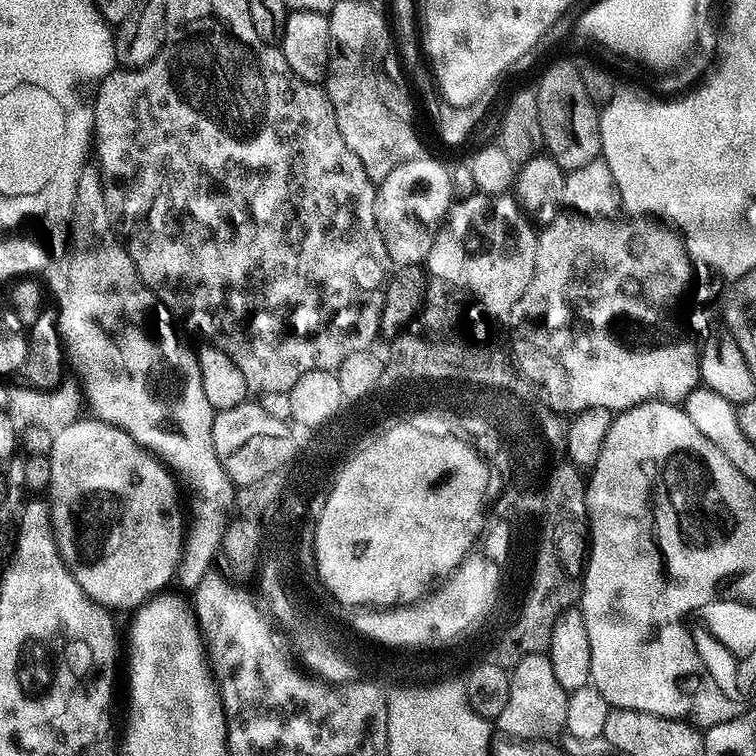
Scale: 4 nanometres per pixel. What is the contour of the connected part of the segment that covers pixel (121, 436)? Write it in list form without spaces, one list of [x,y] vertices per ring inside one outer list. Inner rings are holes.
[[[78,418],[62,433],[53,435],[52,448],[46,452],[46,455],[50,462],[50,482],[46,489],[46,496],[50,501],[52,533],[56,539],[60,556],[64,559],[64,565],[70,570],[70,574],[74,574],[78,586],[82,586],[82,590],[95,604],[100,604],[109,610],[117,610],[116,608],[135,610],[144,601],[151,600],[153,596],[163,593],[167,589],[164,587],[177,575],[186,535],[186,520],[185,517],[180,517],[180,504],[176,501],[177,481],[174,479],[173,473],[161,464],[159,459],[153,456],[147,448],[134,442],[134,438],[130,438],[120,428],[115,428],[113,424],[107,424],[105,420],[95,418]]]

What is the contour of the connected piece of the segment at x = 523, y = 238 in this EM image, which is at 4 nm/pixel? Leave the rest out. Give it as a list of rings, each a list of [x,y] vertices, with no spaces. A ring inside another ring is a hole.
[[[477,194],[465,200],[456,200],[448,209],[448,215],[444,217],[443,224],[436,232],[434,242],[430,246],[426,268],[432,276],[468,289],[479,303],[480,300],[484,303],[484,308],[490,315],[513,315],[517,302],[522,298],[522,294],[526,294],[526,286],[530,286],[530,278],[534,278],[537,235],[533,221],[517,204],[515,195]]]

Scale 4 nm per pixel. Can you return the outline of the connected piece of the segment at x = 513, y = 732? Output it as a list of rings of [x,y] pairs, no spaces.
[[[544,652],[530,654],[513,666],[510,698],[506,701],[506,710],[496,717],[495,727],[515,740],[551,741],[565,731],[569,695],[558,683],[558,678],[554,678],[554,666],[548,655]]]

